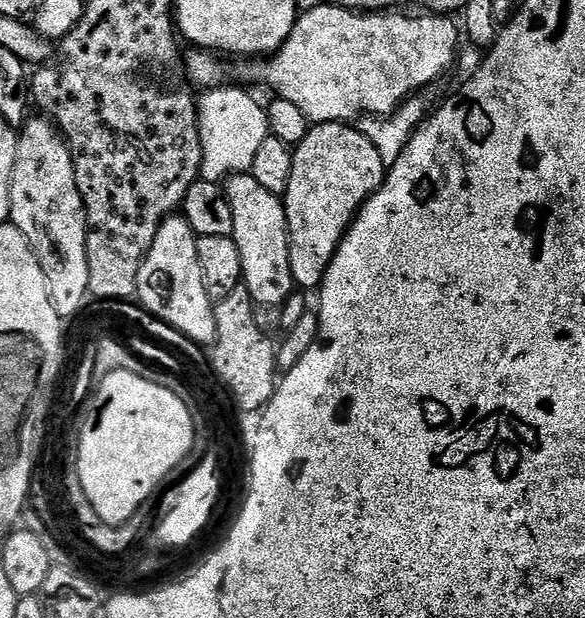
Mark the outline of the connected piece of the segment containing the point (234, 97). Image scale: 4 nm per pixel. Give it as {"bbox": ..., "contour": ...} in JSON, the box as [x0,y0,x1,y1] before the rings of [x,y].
{"bbox":[197,84,269,182],"contour":[[[224,84],[216,90],[202,91],[197,98],[203,153],[199,162],[199,174],[205,182],[219,182],[233,174],[248,173],[261,143],[269,136],[264,103],[259,103],[253,95],[238,90],[243,89],[238,85],[231,85]]]}

